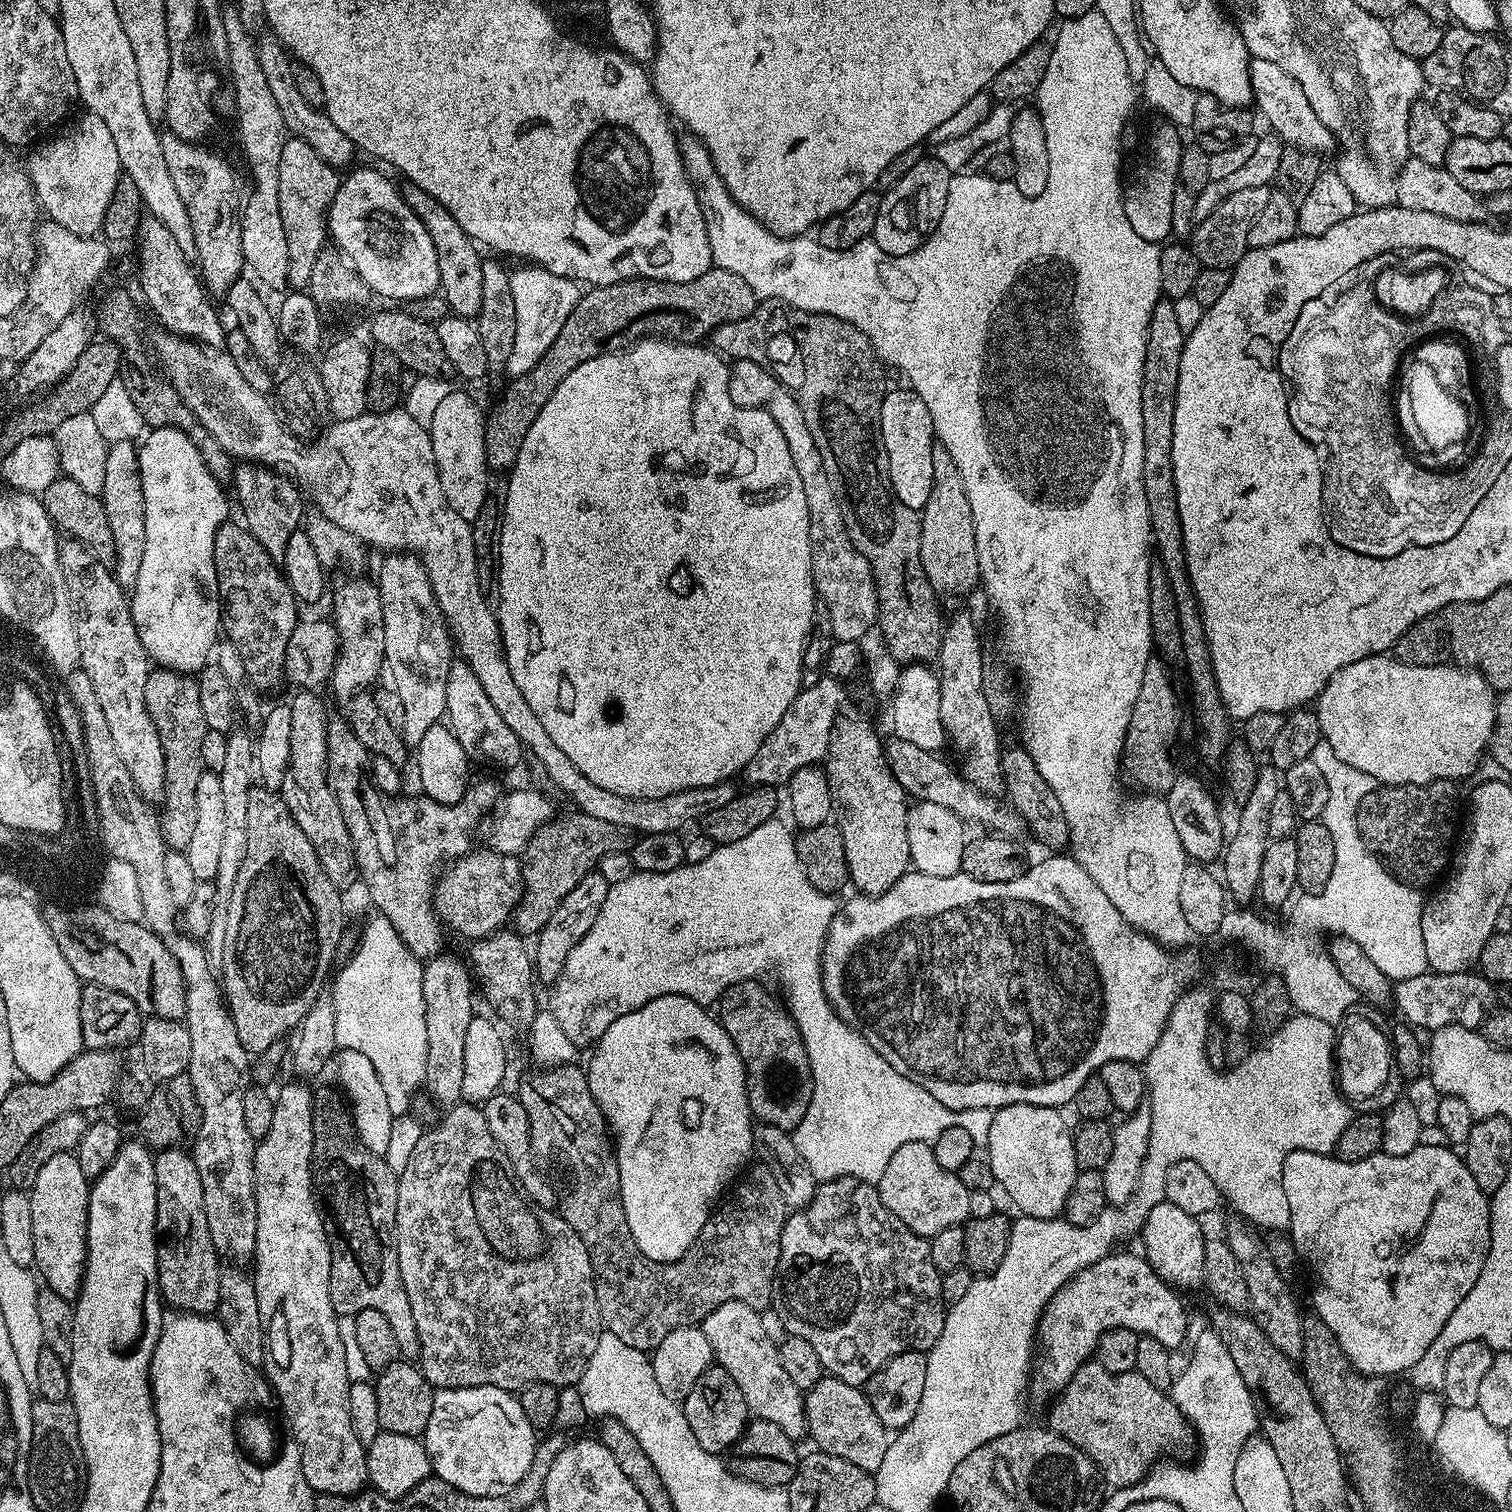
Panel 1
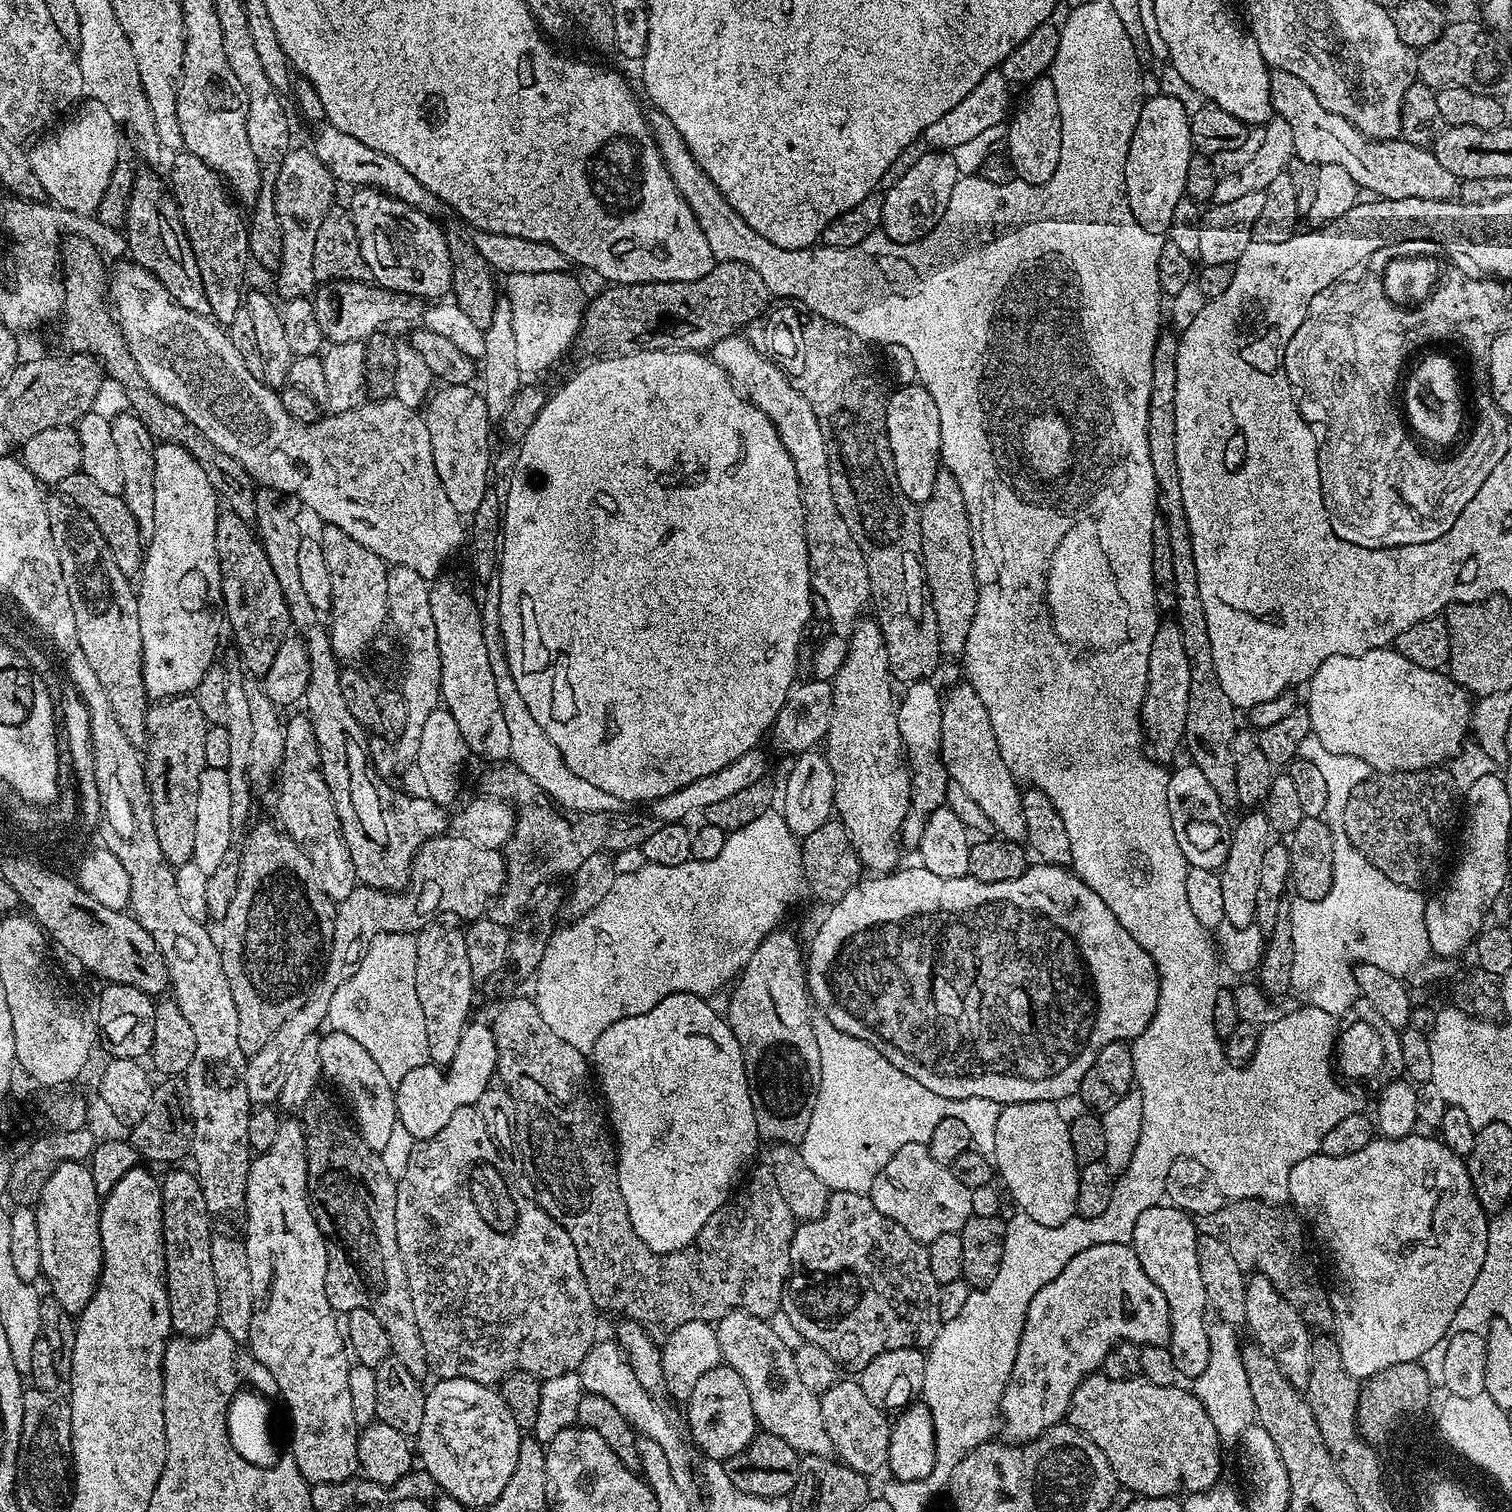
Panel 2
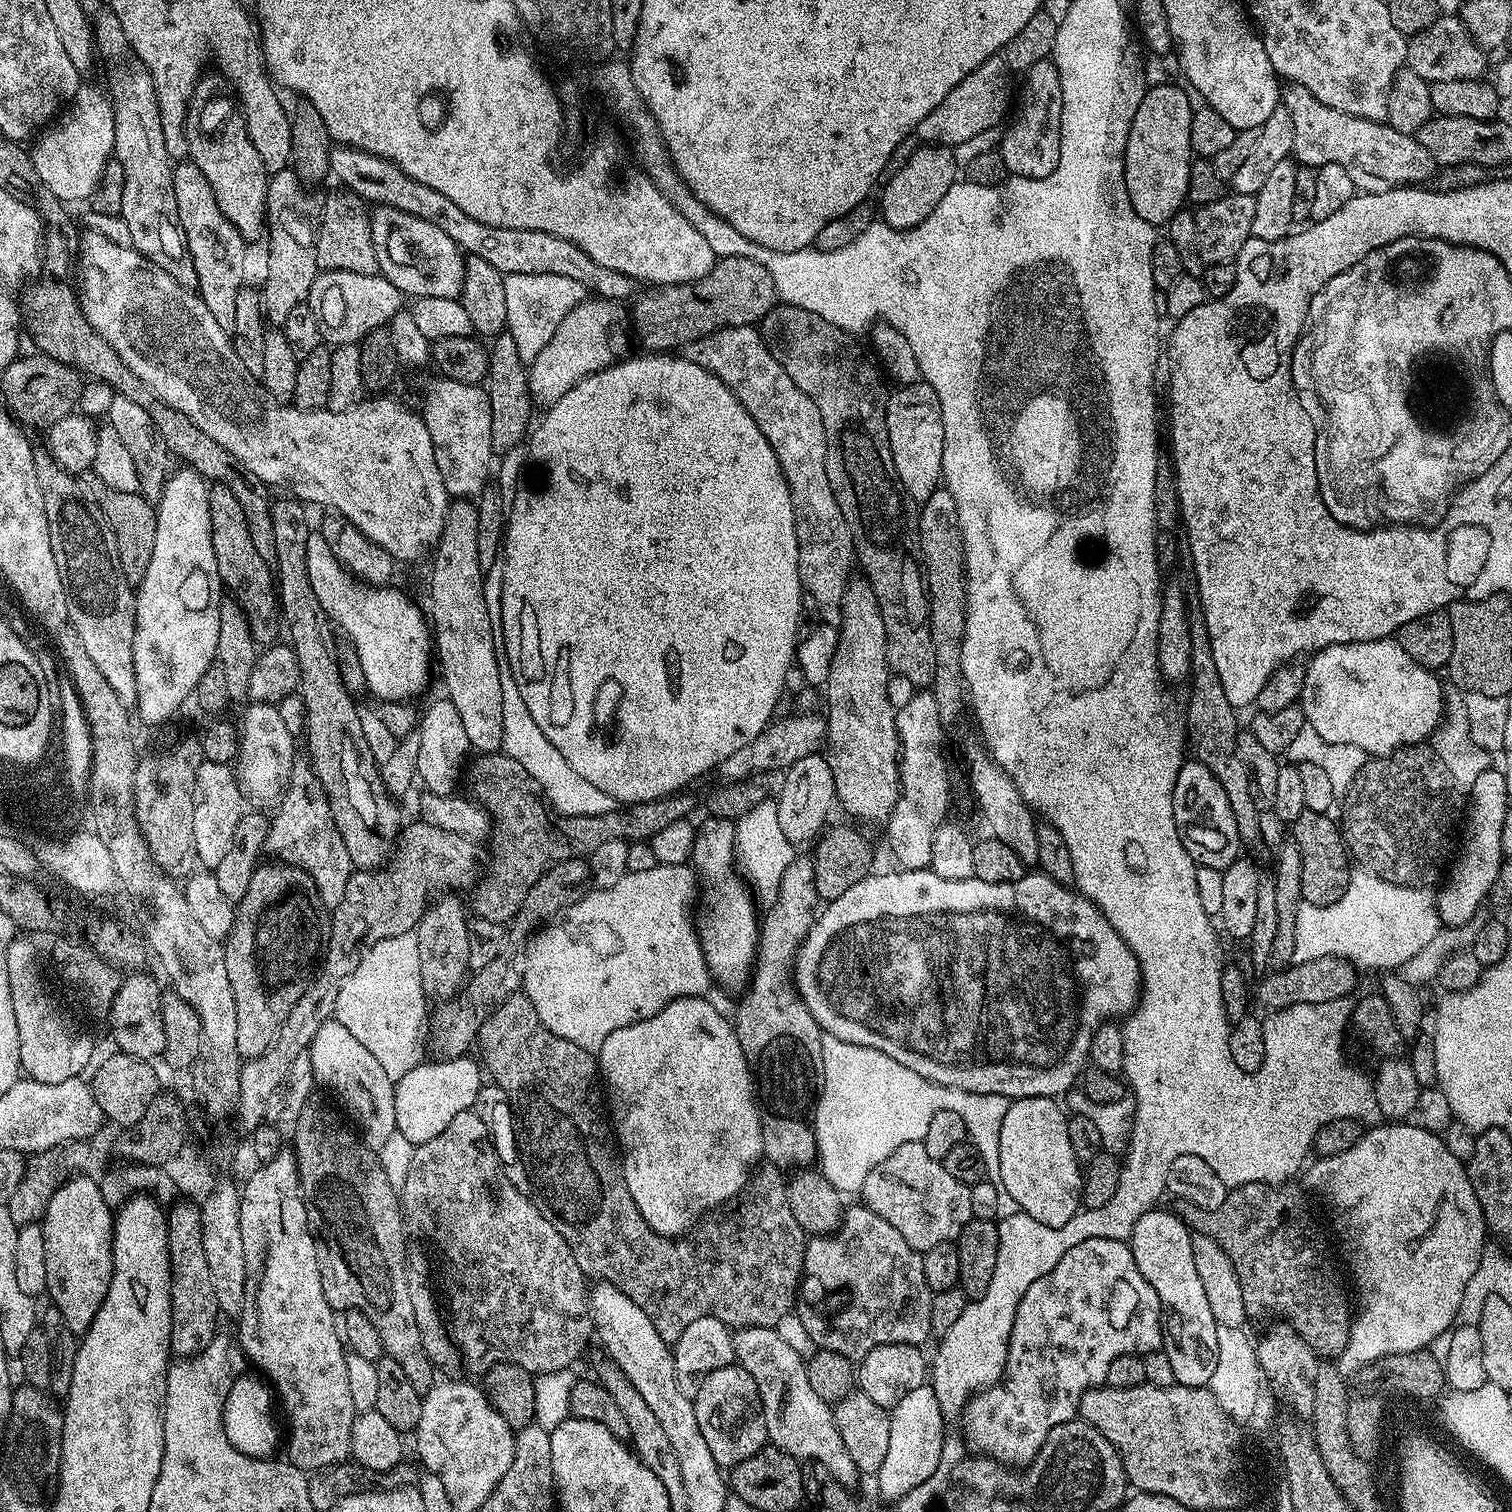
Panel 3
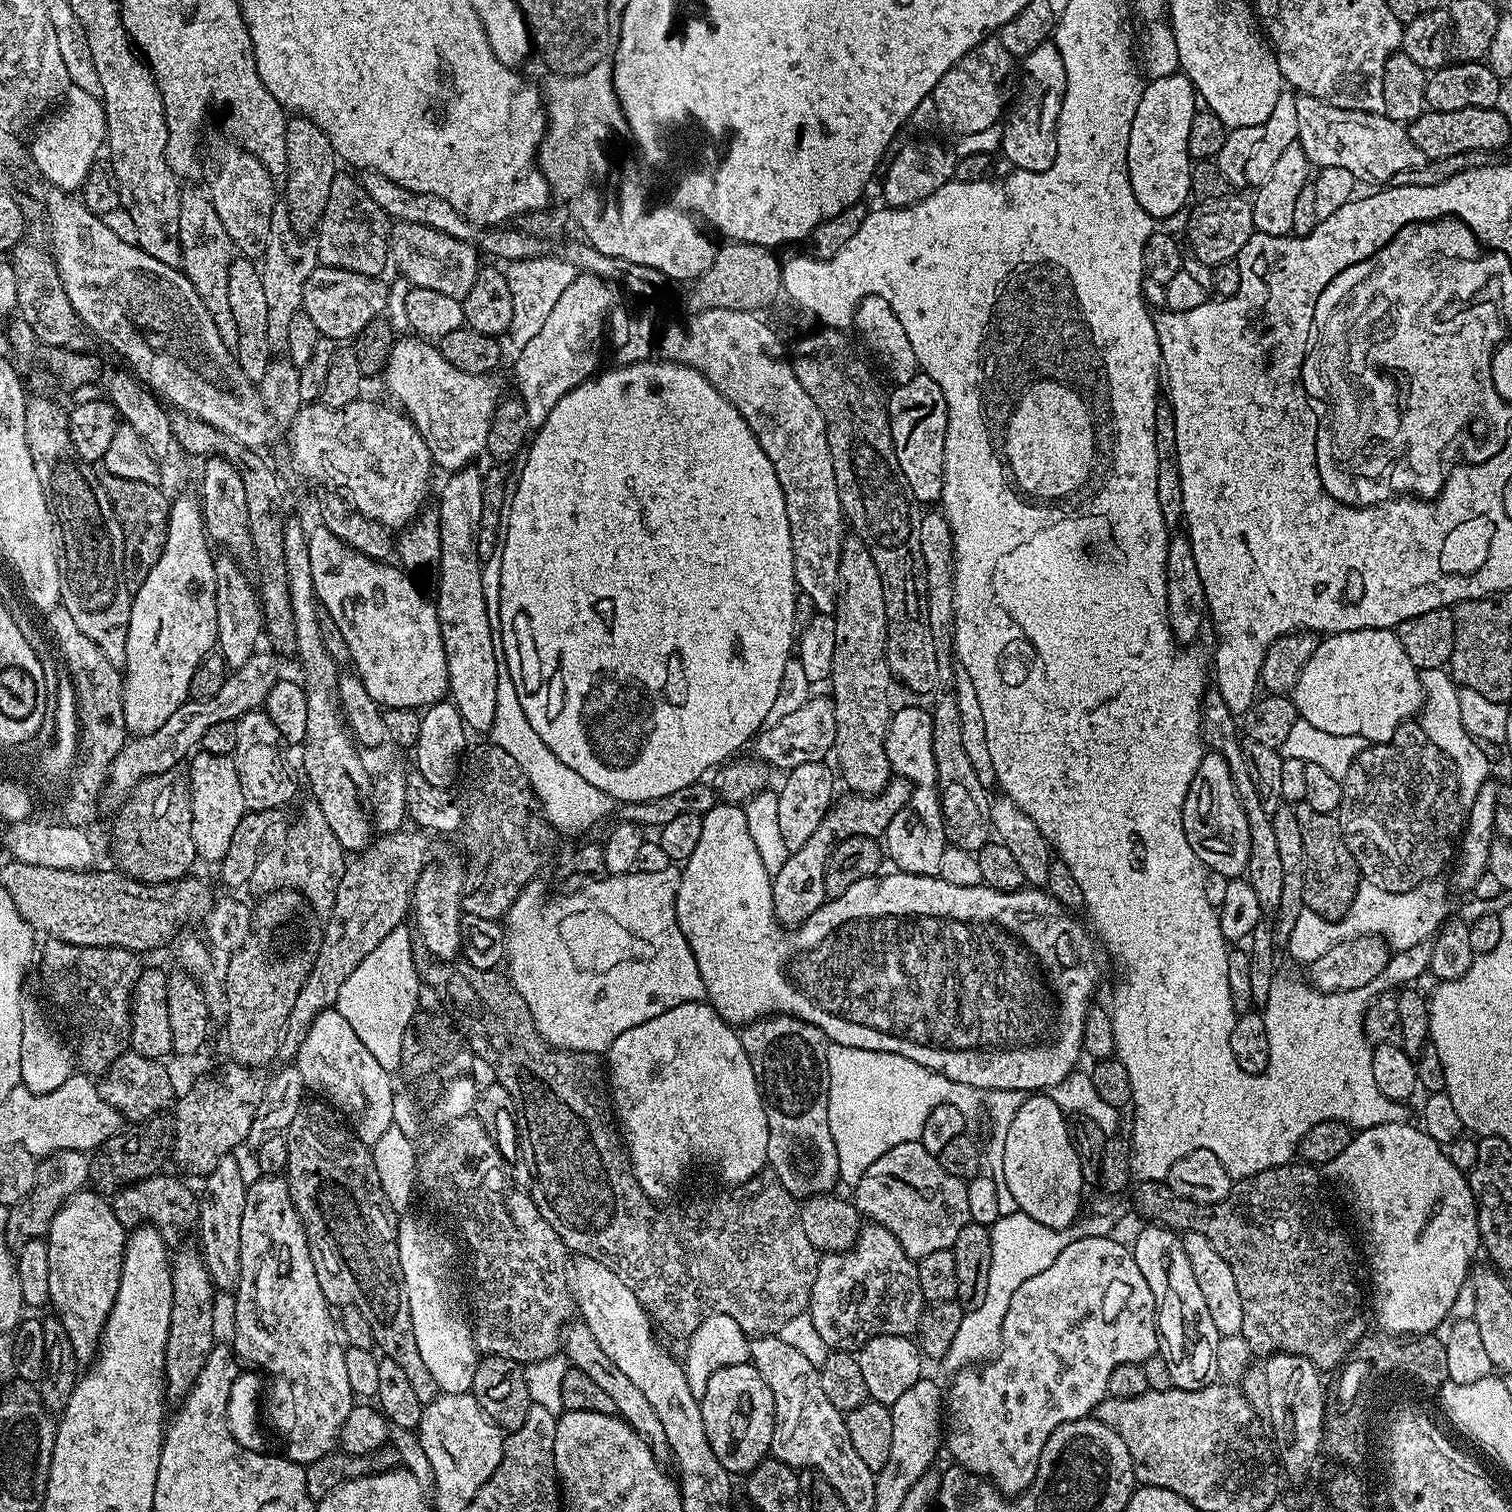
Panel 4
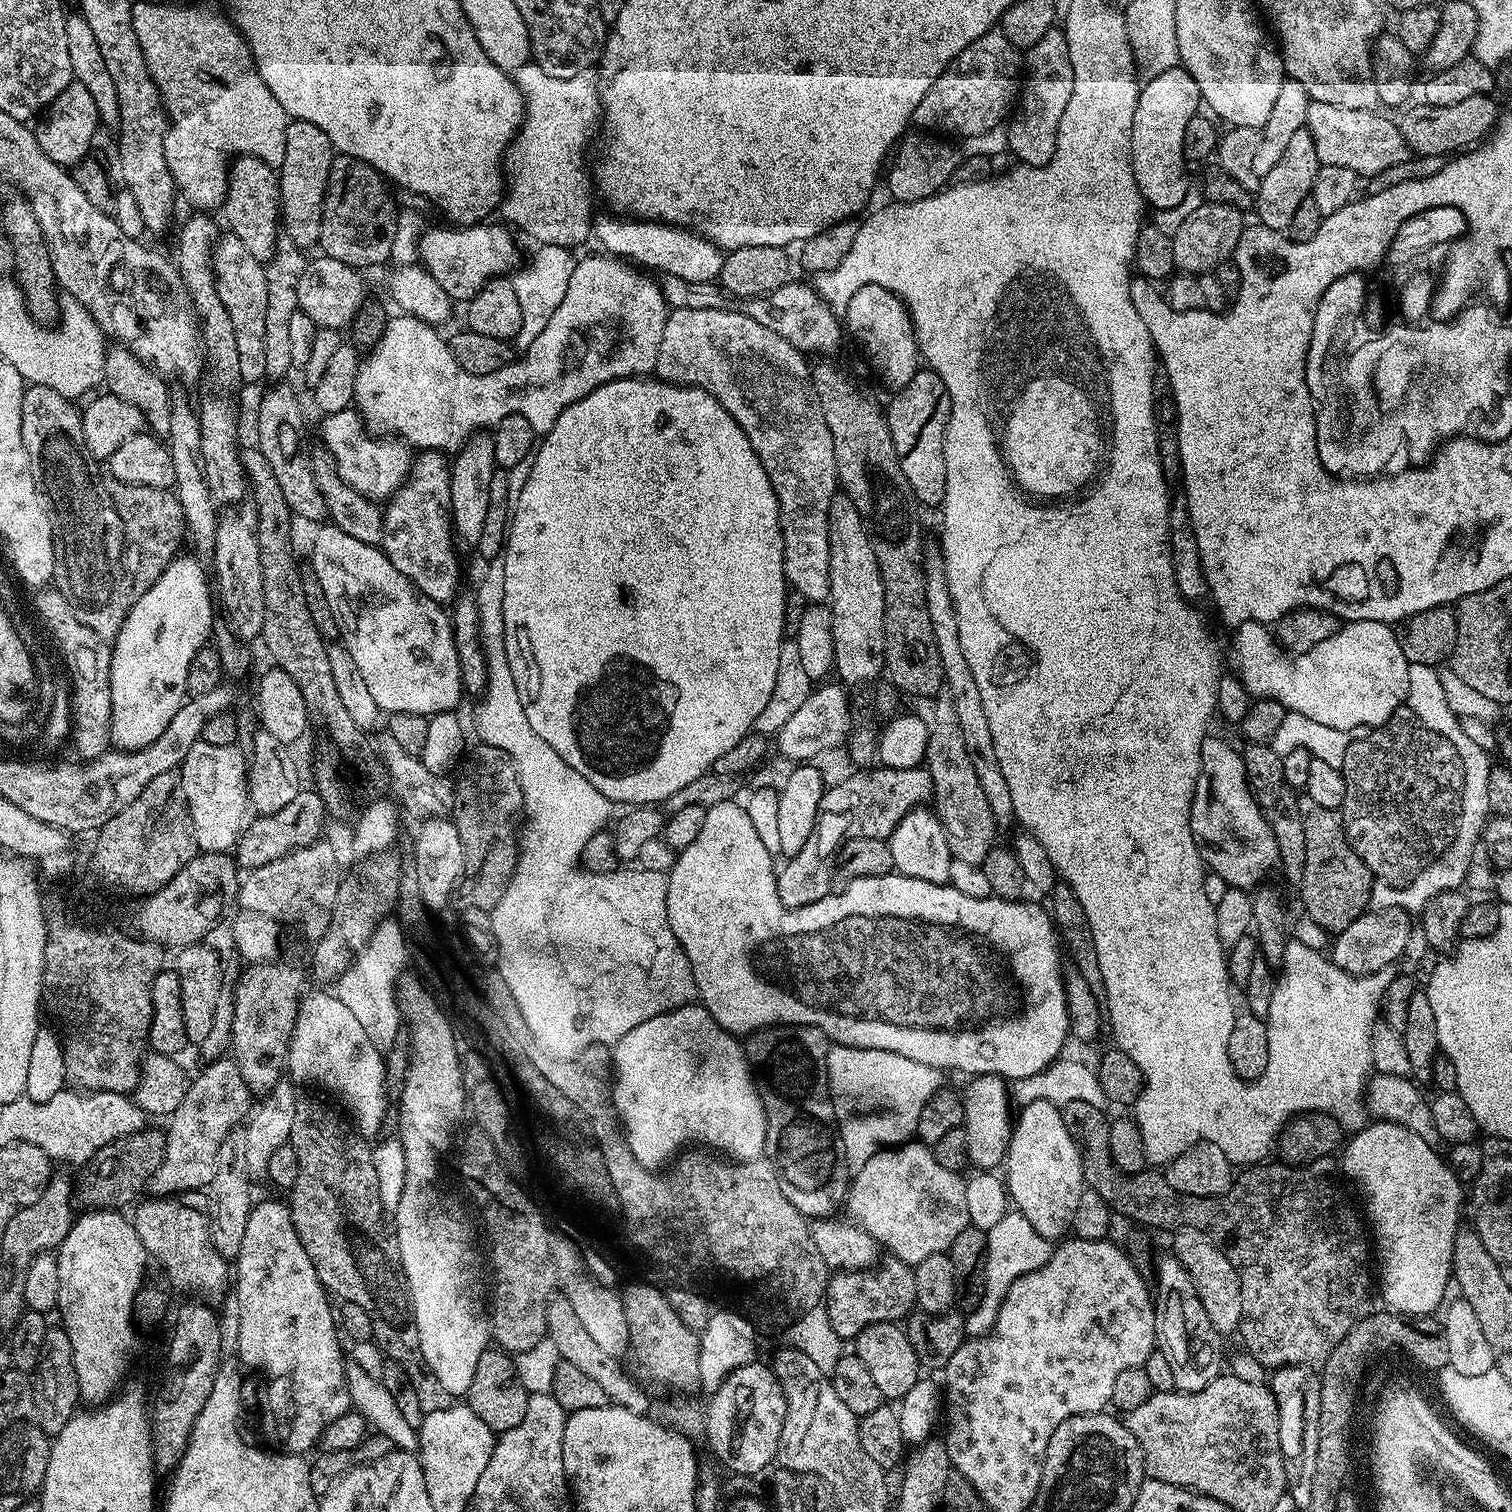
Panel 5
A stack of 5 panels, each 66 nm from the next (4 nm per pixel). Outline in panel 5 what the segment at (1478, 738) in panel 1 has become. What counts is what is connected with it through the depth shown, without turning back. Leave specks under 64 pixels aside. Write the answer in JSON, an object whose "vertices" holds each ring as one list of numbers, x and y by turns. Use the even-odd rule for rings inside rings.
{"vertices":[[1255,620,1239,625,1232,640,1232,652,1236,655,1235,675,1249,697,1276,700,1287,711,1306,714,1322,726,1334,726,1334,730,1351,733,1356,730,1371,730,1388,723,1408,699,1408,659,1398,646,1393,625,1377,620,1353,620,1333,631,1324,642,1293,658,1277,643,1275,635,1265,625]]}

